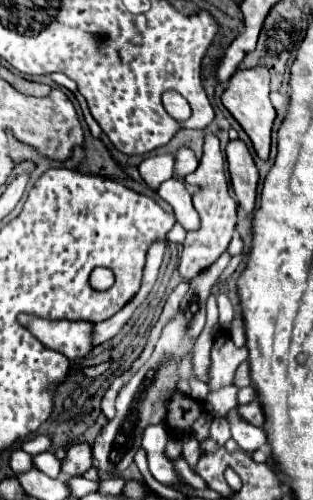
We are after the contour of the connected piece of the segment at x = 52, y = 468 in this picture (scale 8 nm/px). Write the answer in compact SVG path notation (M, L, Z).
M50 451L36 455L34 457L34 467L40 469L42 473L46 473L48 477L58 477L58 473L60 473L60 461Z

